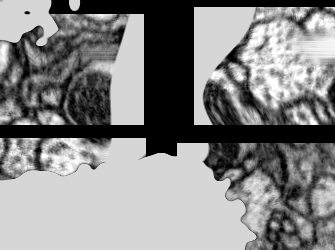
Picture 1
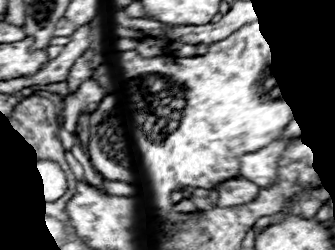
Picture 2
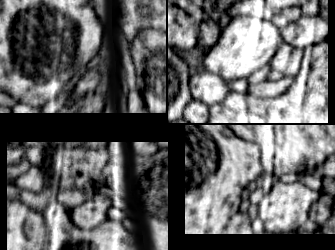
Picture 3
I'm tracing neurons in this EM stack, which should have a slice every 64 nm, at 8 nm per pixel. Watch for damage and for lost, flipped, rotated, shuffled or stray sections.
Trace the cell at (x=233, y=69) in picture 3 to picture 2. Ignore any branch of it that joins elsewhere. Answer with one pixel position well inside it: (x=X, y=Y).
(x=14, y=60)

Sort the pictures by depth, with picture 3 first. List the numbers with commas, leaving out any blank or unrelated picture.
3, 1, 2

